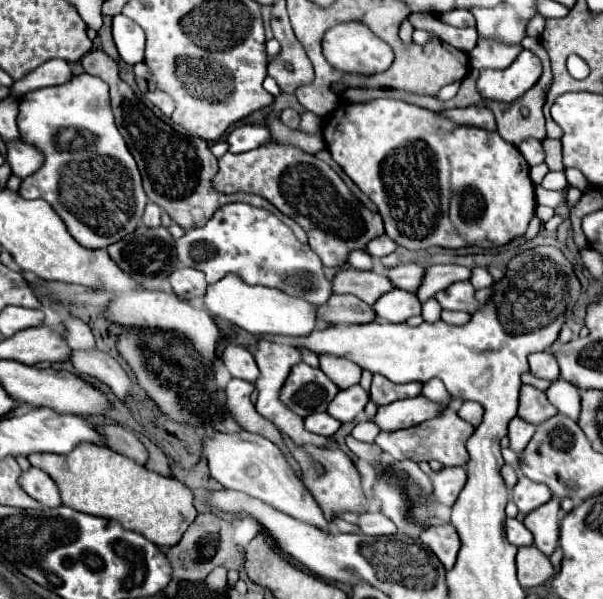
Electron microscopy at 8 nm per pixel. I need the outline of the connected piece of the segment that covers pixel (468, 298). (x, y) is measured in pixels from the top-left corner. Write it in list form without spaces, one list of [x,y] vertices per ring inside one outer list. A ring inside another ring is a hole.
[[[457,282],[451,284],[449,288],[437,292],[433,296],[443,310],[461,310],[461,312],[477,312],[481,308],[481,304],[475,298],[475,288],[471,282]]]

